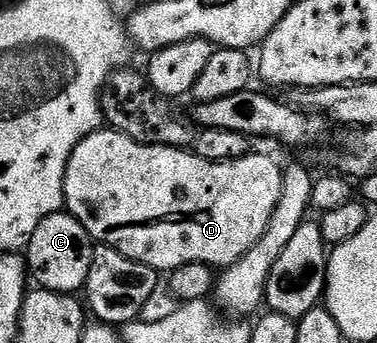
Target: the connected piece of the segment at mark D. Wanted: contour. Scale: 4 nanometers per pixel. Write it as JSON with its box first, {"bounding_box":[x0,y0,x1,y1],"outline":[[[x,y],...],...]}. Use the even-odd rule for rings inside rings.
{"bounding_box":[63,128,284,272],"outline":[[[100,128],[82,138],[77,148],[69,156],[67,171],[63,181],[63,201],[66,213],[72,214],[83,227],[91,233],[96,243],[112,246],[121,256],[129,256],[129,260],[137,260],[141,264],[153,267],[160,272],[170,272],[185,264],[200,262],[212,268],[232,266],[261,236],[265,236],[265,228],[269,228],[269,220],[273,220],[273,212],[277,208],[277,200],[281,200],[281,184],[283,183],[284,167],[278,166],[267,154],[248,152],[243,158],[234,158],[228,162],[210,162],[197,156],[190,149],[173,146],[144,146],[142,142],[133,140],[123,131],[112,128]]]}

